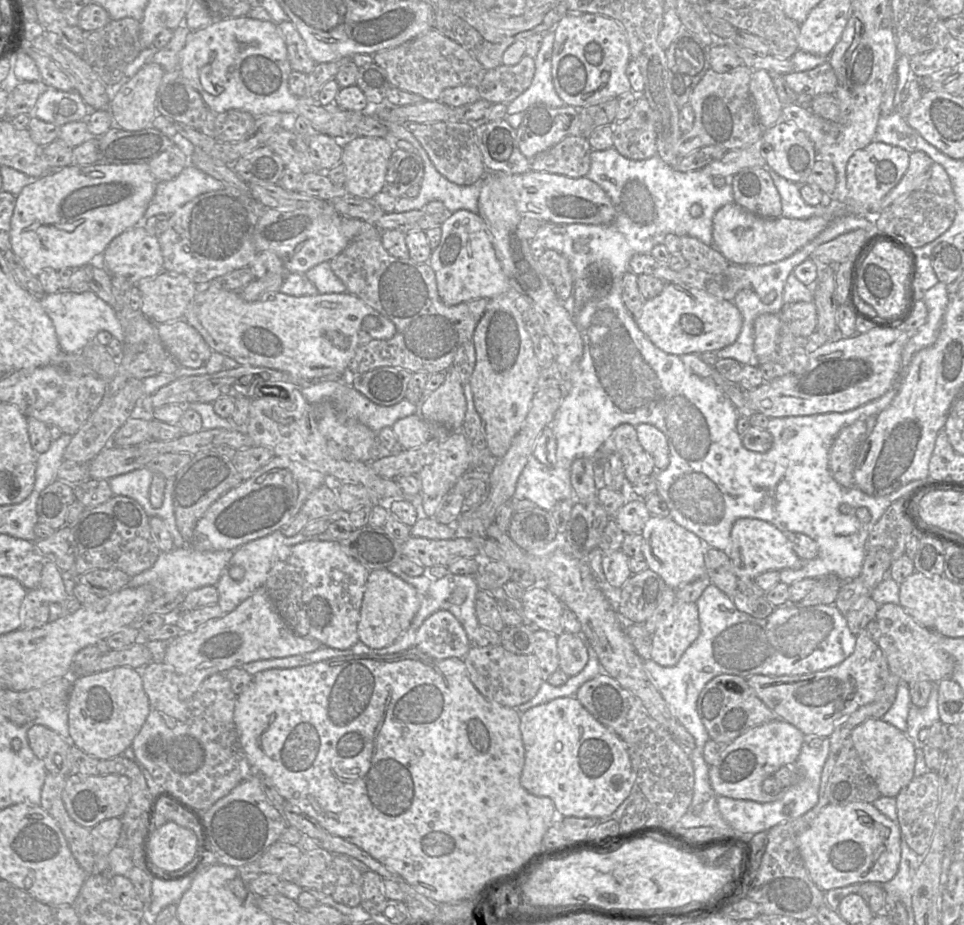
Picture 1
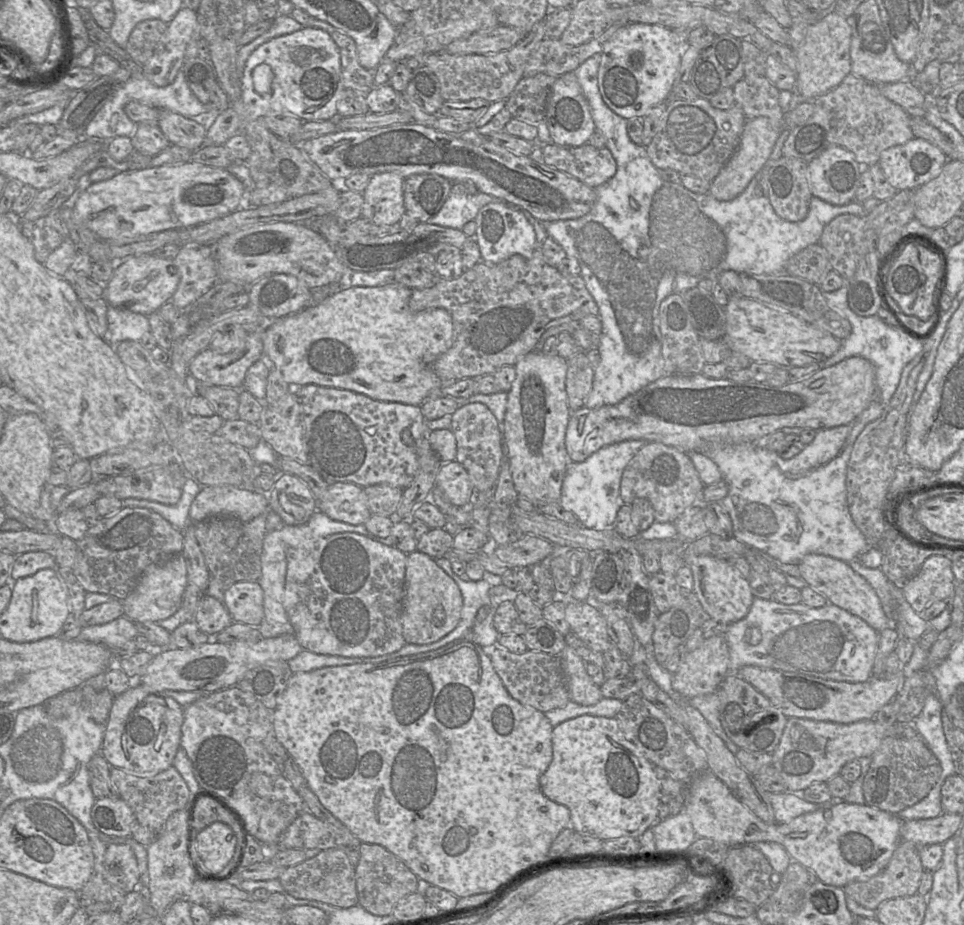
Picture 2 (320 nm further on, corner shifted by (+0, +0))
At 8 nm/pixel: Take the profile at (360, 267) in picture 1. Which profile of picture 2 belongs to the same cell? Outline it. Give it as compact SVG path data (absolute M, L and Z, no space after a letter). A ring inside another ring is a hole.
M536 242L534 253L531 259L526 259L520 255L513 255L510 258L500 263L487 263L480 261L469 270L465 270L458 278L453 280L446 280L440 278L438 282L431 288L427 289L412 289L409 300L409 308L412 312L421 312L427 309L442 308L447 310L453 322L453 340L449 349L438 356L431 364L432 370L435 374L444 381L455 381L462 378L473 378L481 375L493 375L499 368L507 365L515 365L522 357L529 352L536 349L540 342L543 333L551 327L556 327L571 321L579 321L584 316L593 315L598 316L599 308L593 299L592 295L586 288L585 282L581 276L566 276L561 274L555 267L545 263L541 251L541 245Z

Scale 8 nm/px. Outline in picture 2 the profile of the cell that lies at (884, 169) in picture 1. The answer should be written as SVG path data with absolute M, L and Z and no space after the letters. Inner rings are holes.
M921 138L884 150L878 165L887 181L898 191L915 190L936 178L948 161L937 146Z

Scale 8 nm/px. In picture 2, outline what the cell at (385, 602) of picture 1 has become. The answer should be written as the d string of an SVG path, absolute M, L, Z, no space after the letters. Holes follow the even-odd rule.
M420 551L407 554L405 597L401 613L403 637L407 644L436 642L459 624L463 596L457 583L429 555Z

